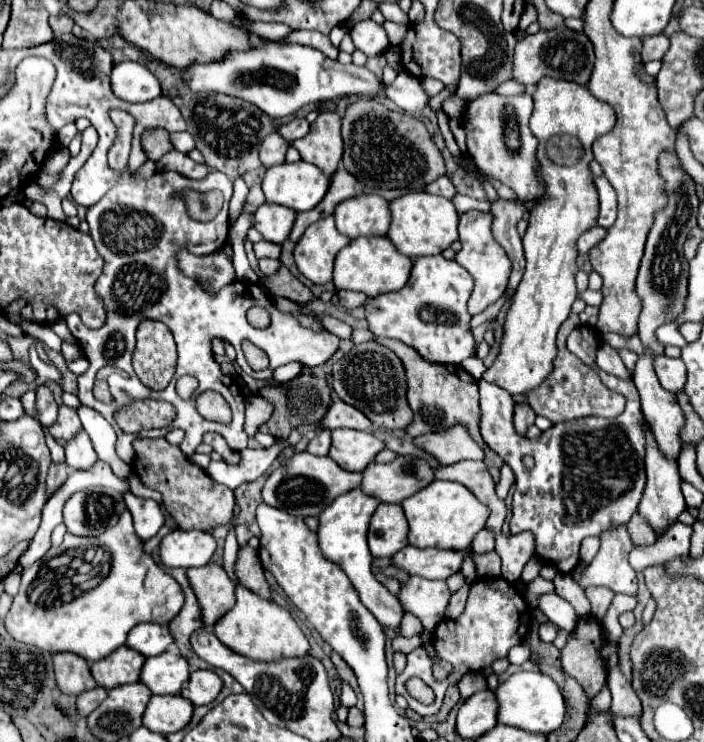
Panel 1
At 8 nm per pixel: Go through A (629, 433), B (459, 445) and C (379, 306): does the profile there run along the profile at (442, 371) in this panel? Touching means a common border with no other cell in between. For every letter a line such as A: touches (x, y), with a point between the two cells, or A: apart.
A: touches (479, 426)
B: touches (451, 426)
C: touches (416, 351)

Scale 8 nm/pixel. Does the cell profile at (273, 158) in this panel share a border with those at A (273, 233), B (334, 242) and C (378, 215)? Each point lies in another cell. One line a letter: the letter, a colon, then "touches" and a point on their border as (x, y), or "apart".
A: apart
B: apart
C: apart

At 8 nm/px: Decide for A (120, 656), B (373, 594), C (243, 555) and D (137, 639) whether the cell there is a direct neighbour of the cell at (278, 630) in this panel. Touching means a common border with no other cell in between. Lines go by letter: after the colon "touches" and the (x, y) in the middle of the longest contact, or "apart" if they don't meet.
A: apart
B: apart
C: touches (252, 590)
D: apart

